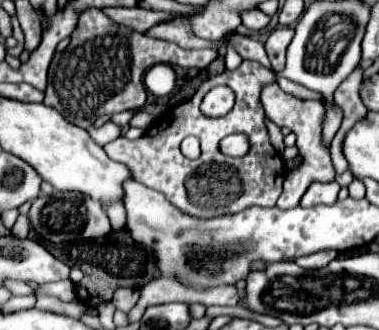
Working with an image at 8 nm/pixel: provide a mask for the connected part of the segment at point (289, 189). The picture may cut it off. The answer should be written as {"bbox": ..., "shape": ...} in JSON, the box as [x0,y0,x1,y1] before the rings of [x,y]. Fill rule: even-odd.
{"bbox":[260,83,334,209],"shape":[[[268,83],[264,85],[262,93],[260,93],[260,101],[264,105],[266,117],[272,119],[278,127],[288,127],[292,133],[298,135],[296,139],[296,147],[300,149],[302,155],[302,165],[294,171],[290,171],[286,175],[283,183],[283,192],[278,199],[278,207],[280,209],[292,209],[300,203],[300,197],[306,193],[308,185],[320,181],[320,183],[328,183],[334,179],[334,167],[332,167],[332,159],[330,159],[330,151],[322,145],[322,117],[324,117],[324,105],[320,101],[314,99],[298,99],[294,95],[284,93],[278,83]]]}

